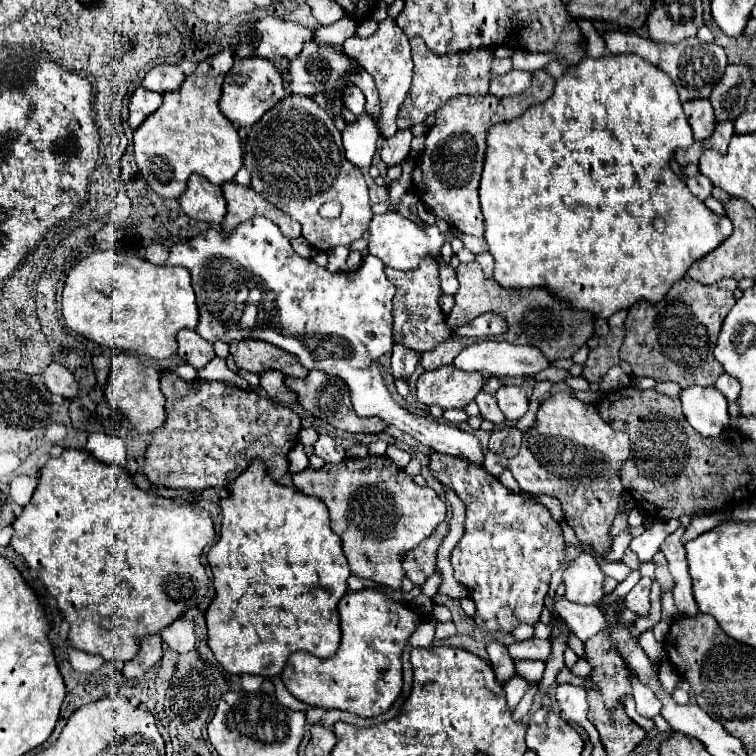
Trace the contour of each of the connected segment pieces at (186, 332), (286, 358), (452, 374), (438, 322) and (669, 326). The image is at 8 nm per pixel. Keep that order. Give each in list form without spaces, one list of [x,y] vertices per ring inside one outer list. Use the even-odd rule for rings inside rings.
[[[182,329],[176,339],[178,339],[178,355],[194,369],[202,369],[208,361],[216,357],[212,351],[212,343],[204,341],[192,329]]]
[[[246,339],[246,341],[234,341],[230,345],[230,355],[234,357],[236,365],[240,369],[252,371],[252,373],[264,373],[268,369],[276,369],[284,375],[292,375],[292,377],[306,377],[308,369],[304,369],[294,355],[264,343],[264,341],[254,341],[254,339]]]
[[[446,365],[446,367],[440,367],[436,371],[424,371],[418,377],[416,397],[424,405],[438,405],[442,409],[464,409],[470,401],[474,401],[474,397],[480,393],[482,385],[484,385],[482,373],[464,373],[464,371],[456,369],[454,365]]]
[[[426,257],[420,263],[420,269],[412,269],[412,273],[404,271],[392,271],[384,269],[388,275],[388,281],[396,287],[394,297],[394,341],[404,343],[410,349],[416,349],[420,353],[432,351],[438,343],[446,341],[450,337],[450,329],[444,321],[444,315],[438,307],[438,299],[442,295],[440,281],[438,281],[438,263],[432,261],[432,257]]]
[[[684,277],[678,281],[660,303],[638,301],[628,309],[626,337],[620,349],[620,359],[628,361],[634,377],[654,377],[656,381],[674,381],[682,389],[690,385],[710,387],[724,373],[724,367],[714,357],[714,347],[720,327],[734,307],[734,279],[722,279],[716,285],[702,285]]]

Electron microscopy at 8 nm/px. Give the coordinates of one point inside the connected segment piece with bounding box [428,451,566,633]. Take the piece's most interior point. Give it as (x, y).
(511, 546)

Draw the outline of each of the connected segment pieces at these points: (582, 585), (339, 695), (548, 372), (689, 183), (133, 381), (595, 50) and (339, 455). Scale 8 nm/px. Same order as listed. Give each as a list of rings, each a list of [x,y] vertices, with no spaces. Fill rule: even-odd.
[[[580,555],[564,573],[566,599],[580,605],[598,605],[604,599],[604,573],[592,555]]]
[[[362,589],[356,593],[348,591],[338,603],[338,611],[342,625],[342,643],[338,653],[330,659],[318,659],[310,653],[296,651],[288,657],[280,677],[286,689],[308,705],[340,709],[358,717],[382,715],[394,705],[402,691],[400,655],[408,637],[422,621],[422,615],[408,603],[396,603],[374,589]]]
[[[548,367],[548,369],[544,369],[544,371],[540,371],[540,373],[534,375],[536,381],[552,381],[552,383],[560,383],[560,381],[564,381],[566,377],[568,377],[566,371],[554,369],[554,367]]]
[[[698,173],[698,175],[694,175],[694,177],[686,177],[684,183],[686,183],[686,187],[692,191],[692,195],[696,195],[696,197],[702,199],[702,201],[712,195],[712,183],[710,183],[708,177],[704,177],[702,173]]]
[[[120,353],[112,359],[106,399],[110,407],[120,409],[128,417],[128,421],[136,427],[138,433],[150,433],[160,425],[164,425],[166,411],[164,411],[164,395],[160,391],[160,371],[146,365],[136,355]]]
[[[578,21],[580,23],[580,31],[586,35],[586,39],[588,39],[588,45],[586,45],[586,55],[588,57],[592,57],[592,59],[596,59],[596,57],[604,57],[606,55],[606,47],[604,47],[604,41],[602,41],[602,37],[596,33],[596,29],[594,29],[594,25],[590,23],[590,21]]]
[[[320,435],[318,437],[318,441],[314,443],[314,453],[318,457],[322,457],[326,463],[340,463],[346,457],[346,451],[342,449],[342,445],[338,445],[328,435]]]

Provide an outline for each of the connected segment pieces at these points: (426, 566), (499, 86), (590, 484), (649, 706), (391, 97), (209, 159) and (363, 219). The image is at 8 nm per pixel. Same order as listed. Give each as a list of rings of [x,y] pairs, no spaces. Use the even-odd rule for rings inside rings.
[[[444,521],[438,525],[432,537],[424,539],[416,549],[406,553],[404,571],[414,585],[422,585],[436,571],[436,549],[446,535],[448,535],[448,523]]]
[[[510,71],[506,75],[496,75],[490,83],[490,93],[494,97],[510,97],[524,93],[530,87],[532,75],[528,71]]]
[[[562,391],[540,403],[530,435],[524,435],[516,457],[504,459],[488,451],[484,467],[492,475],[508,469],[522,491],[556,497],[562,503],[566,523],[574,529],[580,543],[604,553],[612,545],[608,531],[624,491],[618,471],[628,459],[628,447],[628,437],[618,437],[616,431],[598,415],[594,405],[582,403],[570,391]]]
[[[630,673],[630,687],[632,687],[632,695],[636,699],[636,709],[640,715],[654,717],[660,713],[660,701],[656,701],[654,693],[650,689],[644,689],[644,685],[640,685],[636,681],[636,675],[632,673]]]
[[[384,19],[378,25],[378,31],[366,39],[354,35],[350,39],[344,41],[342,49],[354,57],[374,79],[376,89],[380,93],[380,101],[382,101],[382,119],[380,119],[380,129],[384,137],[392,137],[398,127],[396,127],[396,113],[400,109],[400,105],[406,99],[406,93],[412,85],[412,57],[410,57],[410,45],[408,45],[408,37],[404,35],[404,31],[396,25],[394,19]]]
[[[232,49],[212,55],[208,59],[204,59],[202,63],[198,63],[196,71],[192,75],[188,75],[184,79],[184,83],[180,85],[180,89],[176,91],[166,91],[164,93],[164,103],[160,105],[160,109],[156,113],[152,113],[152,117],[148,117],[140,129],[136,129],[134,133],[134,155],[136,155],[136,163],[140,167],[142,177],[148,181],[148,185],[166,199],[178,199],[184,189],[186,189],[186,181],[190,177],[190,173],[198,173],[202,177],[206,177],[208,181],[222,185],[226,181],[232,181],[234,175],[238,173],[238,169],[242,167],[242,145],[238,139],[236,129],[232,127],[232,123],[222,115],[218,101],[220,101],[220,87],[222,81],[228,73],[228,69],[232,67],[234,57],[232,57]]]
[[[288,95],[280,103],[276,103],[264,117],[250,129],[244,165],[256,165],[252,169],[252,183],[250,187],[260,193],[264,199],[274,203],[284,213],[292,215],[302,225],[302,237],[312,243],[318,251],[330,251],[336,245],[350,245],[352,241],[360,239],[372,219],[370,203],[368,203],[368,187],[358,167],[354,167],[344,157],[342,137],[340,131],[334,127],[332,117],[318,107],[310,97]],[[328,199],[338,199],[342,203],[340,219],[322,219],[318,215],[318,207]]]

